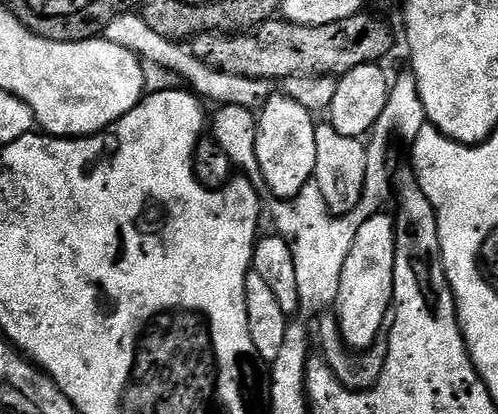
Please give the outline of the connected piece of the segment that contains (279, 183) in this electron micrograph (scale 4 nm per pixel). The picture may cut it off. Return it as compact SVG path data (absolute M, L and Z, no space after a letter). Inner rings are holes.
M274 92L258 116L256 156L260 165L260 178L279 201L293 199L310 184L318 156L315 146L316 118L284 92Z

